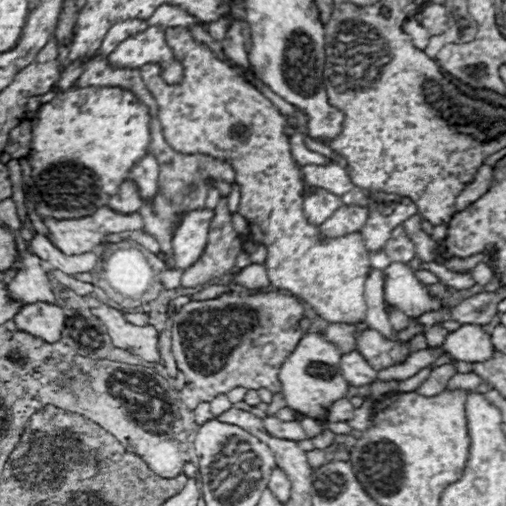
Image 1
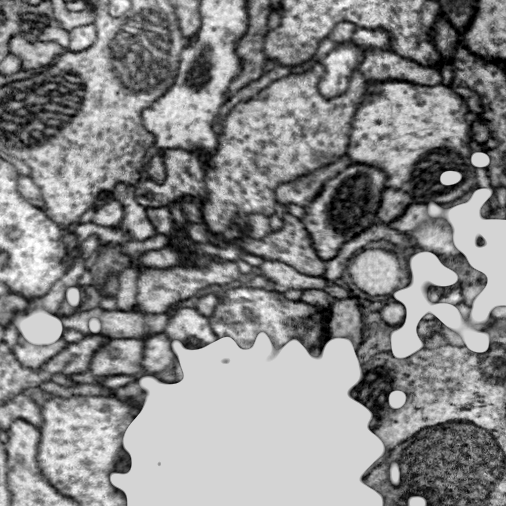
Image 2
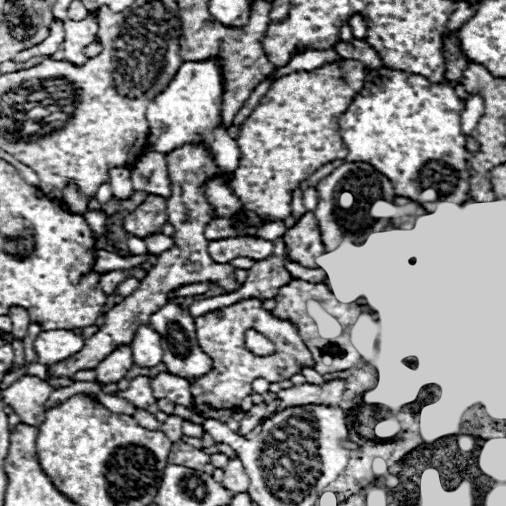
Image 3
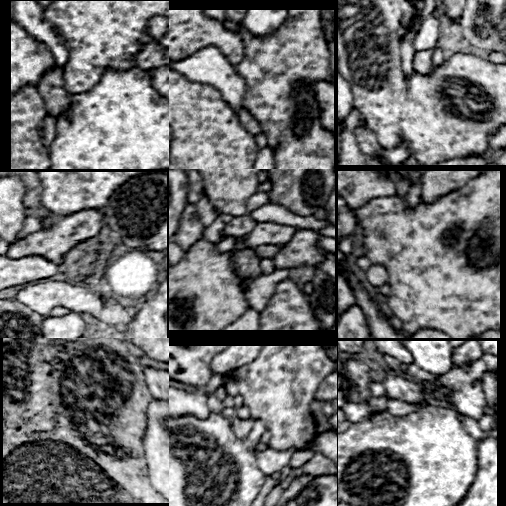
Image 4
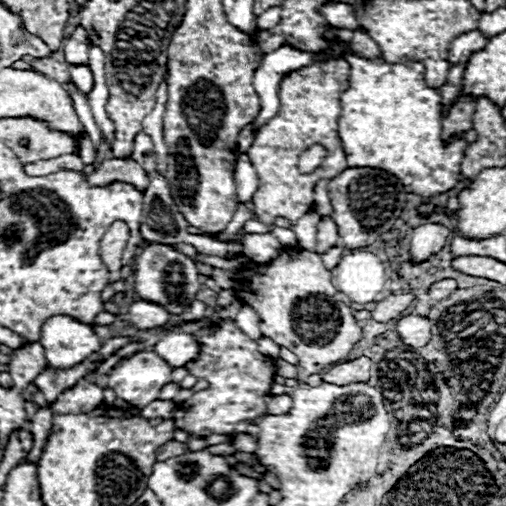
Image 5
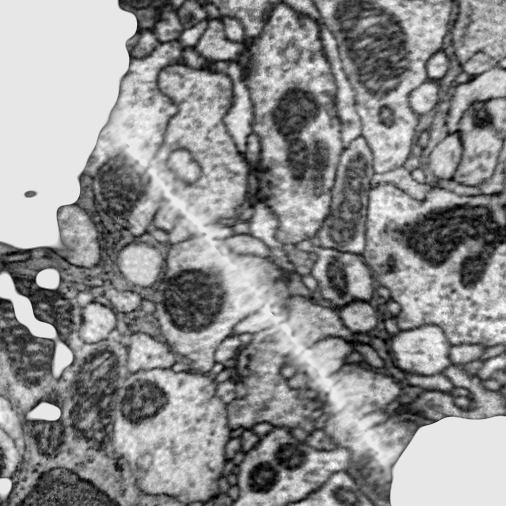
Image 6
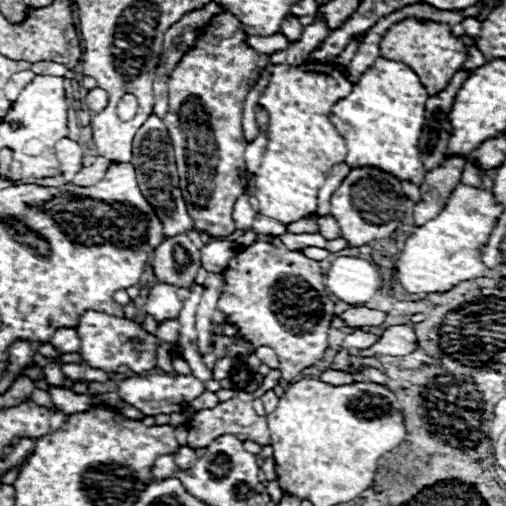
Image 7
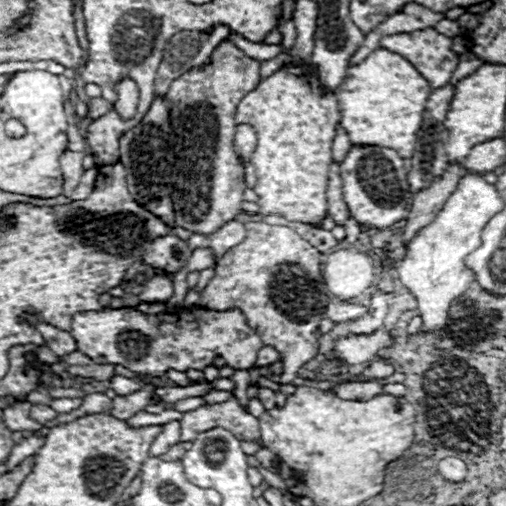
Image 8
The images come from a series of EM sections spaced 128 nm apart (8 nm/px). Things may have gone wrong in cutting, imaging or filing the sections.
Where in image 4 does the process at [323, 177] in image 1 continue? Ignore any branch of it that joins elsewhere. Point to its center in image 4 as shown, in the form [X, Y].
[355, 181]

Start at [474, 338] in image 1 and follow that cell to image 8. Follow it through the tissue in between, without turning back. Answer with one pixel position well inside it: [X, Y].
[188, 339]

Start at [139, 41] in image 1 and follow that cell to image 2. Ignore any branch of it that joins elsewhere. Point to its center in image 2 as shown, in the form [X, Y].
[339, 65]

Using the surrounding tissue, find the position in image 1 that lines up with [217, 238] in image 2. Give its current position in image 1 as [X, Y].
[283, 245]

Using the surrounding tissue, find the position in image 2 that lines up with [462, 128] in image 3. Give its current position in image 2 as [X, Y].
[460, 120]

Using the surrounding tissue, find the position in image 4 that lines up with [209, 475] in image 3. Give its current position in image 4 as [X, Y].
[295, 489]

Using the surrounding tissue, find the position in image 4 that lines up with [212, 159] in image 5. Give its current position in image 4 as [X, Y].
[287, 163]

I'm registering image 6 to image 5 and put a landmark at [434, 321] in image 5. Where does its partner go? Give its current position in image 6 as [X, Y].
[64, 312]

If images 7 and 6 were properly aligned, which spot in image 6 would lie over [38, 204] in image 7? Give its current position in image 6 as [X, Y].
[466, 220]

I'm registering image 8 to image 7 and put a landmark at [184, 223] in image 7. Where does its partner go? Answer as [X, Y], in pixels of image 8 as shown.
[177, 229]

